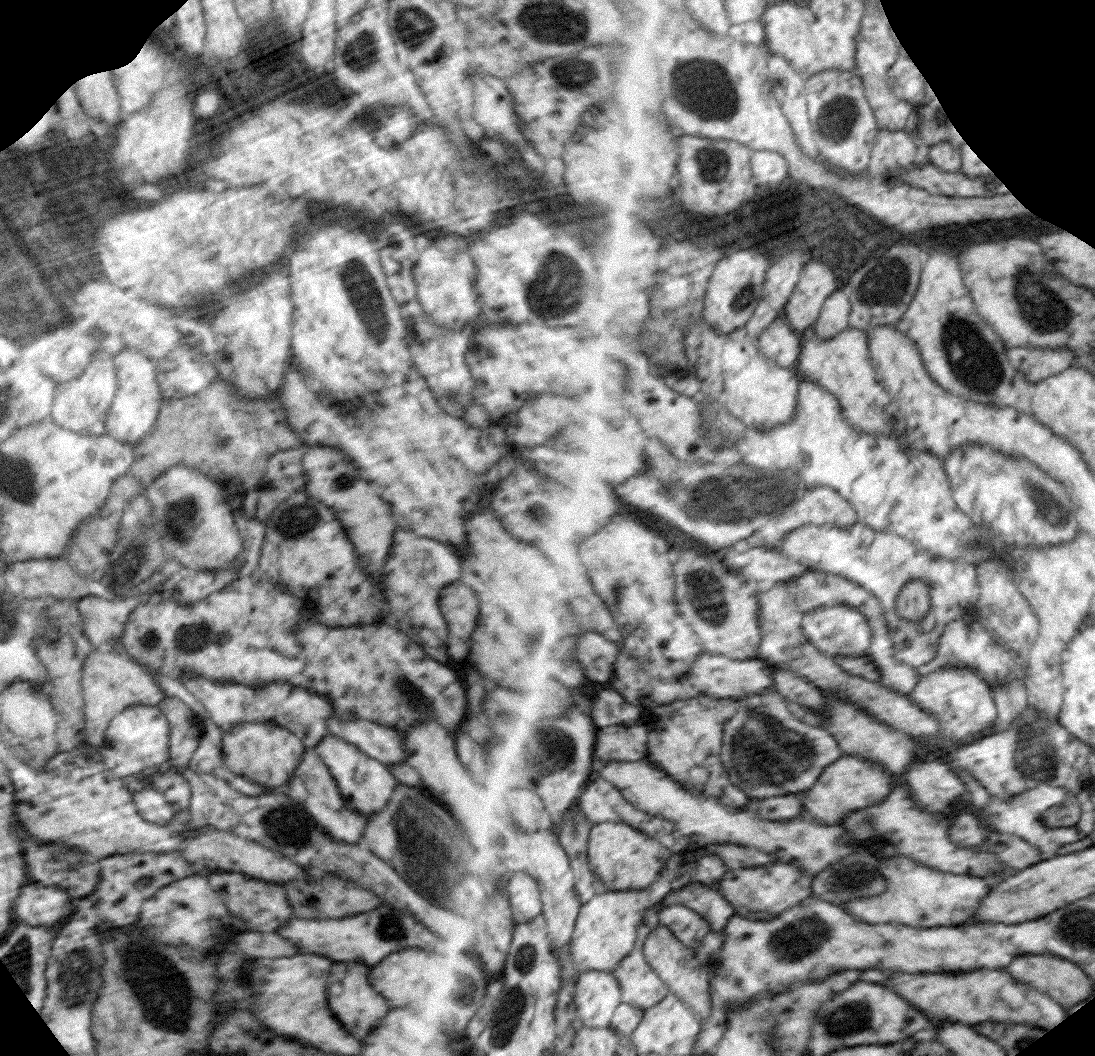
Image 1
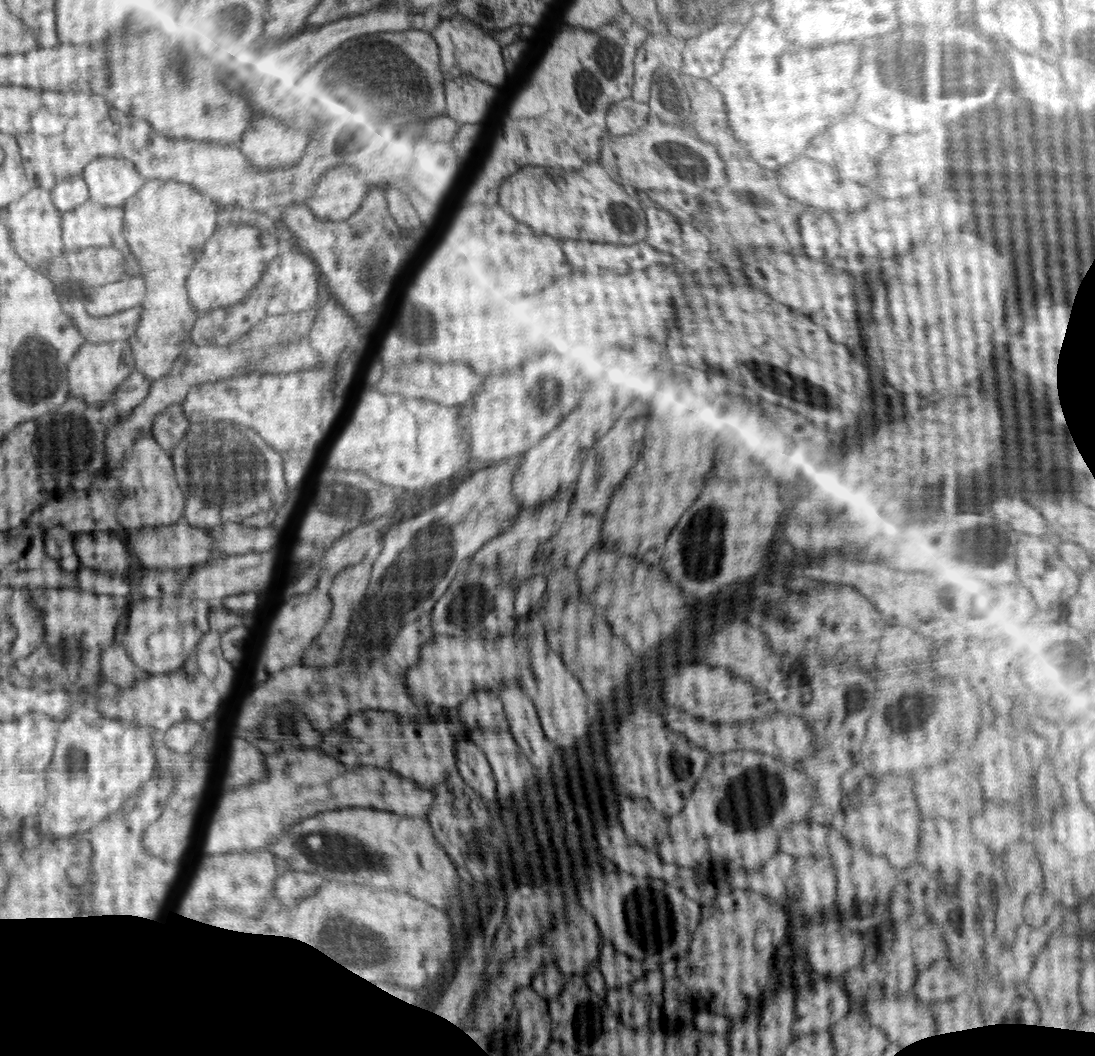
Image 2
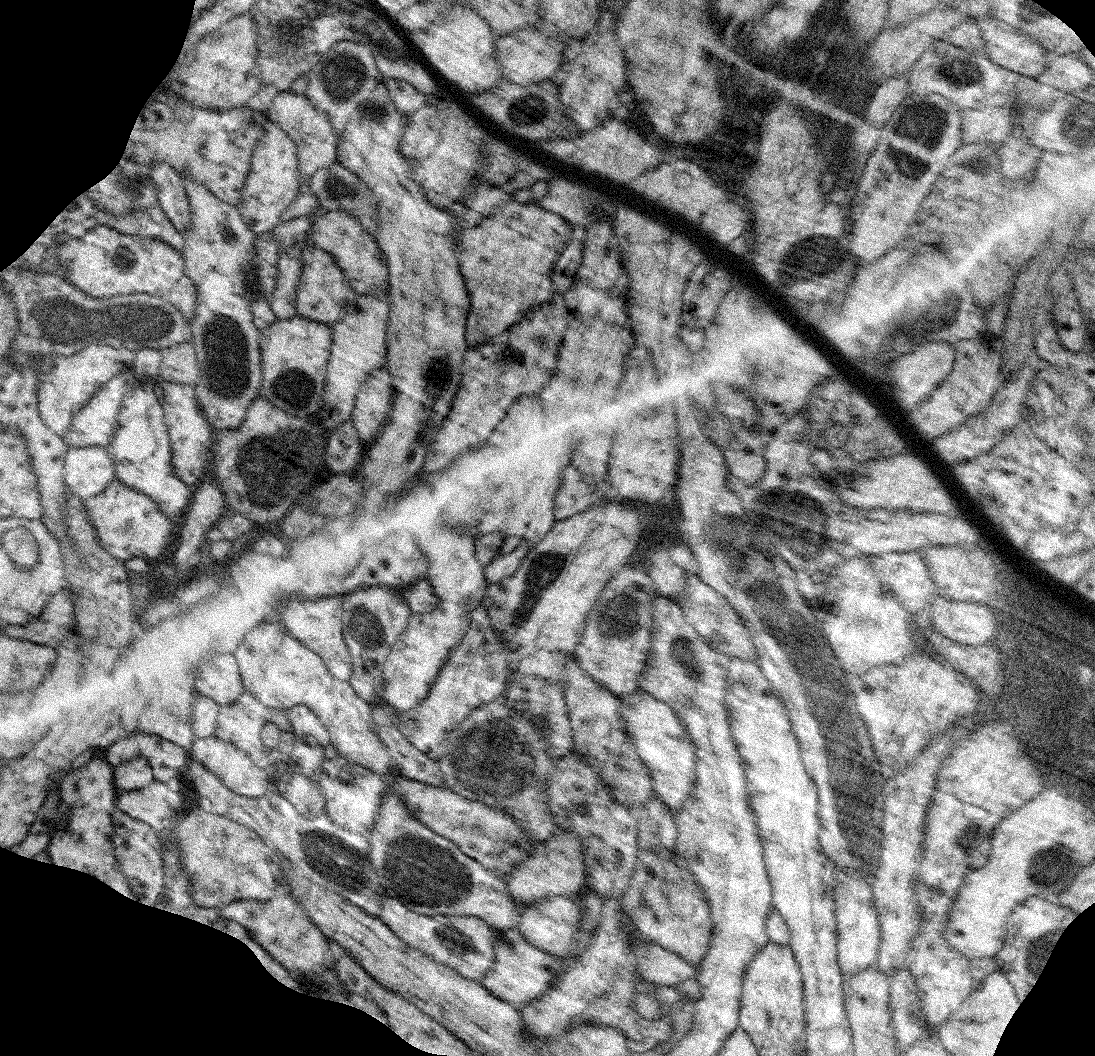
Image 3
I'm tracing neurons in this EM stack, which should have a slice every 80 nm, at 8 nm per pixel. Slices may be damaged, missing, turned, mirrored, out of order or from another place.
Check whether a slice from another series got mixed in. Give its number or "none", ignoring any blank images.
none

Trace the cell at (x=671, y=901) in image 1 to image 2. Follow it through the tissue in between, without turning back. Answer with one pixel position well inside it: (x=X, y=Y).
(x=117, y=328)

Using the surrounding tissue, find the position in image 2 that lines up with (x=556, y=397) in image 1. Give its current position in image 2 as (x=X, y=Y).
(x=636, y=472)

